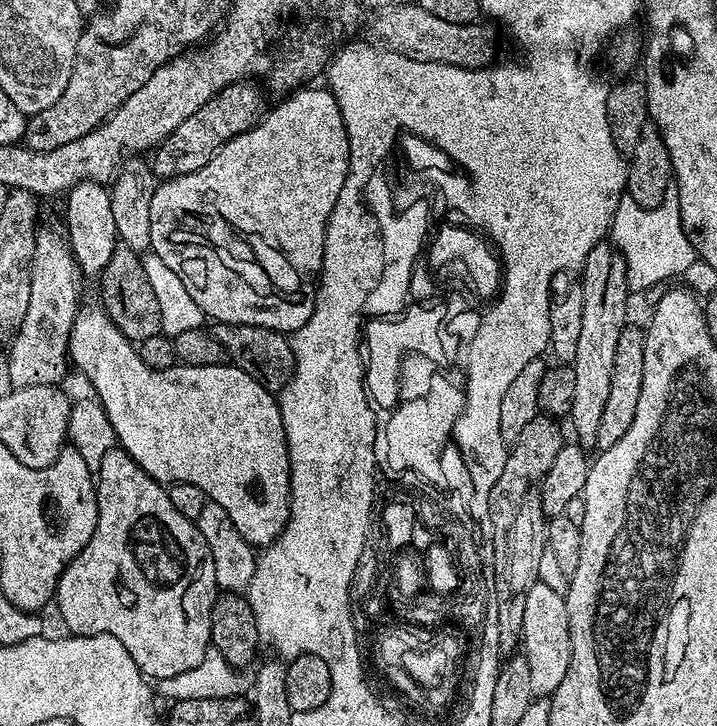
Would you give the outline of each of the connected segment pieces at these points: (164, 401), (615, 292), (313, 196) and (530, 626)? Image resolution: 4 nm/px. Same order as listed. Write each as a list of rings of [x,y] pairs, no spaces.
[[[87,302],[79,305],[74,318],[74,326],[70,330],[68,359],[74,365],[75,371],[77,368],[78,371],[84,372],[85,378],[92,383],[93,389],[91,388],[91,391],[110,418],[110,426],[114,428],[117,445],[125,448],[130,454],[130,458],[134,458],[134,462],[138,462],[138,466],[142,466],[142,470],[146,470],[146,474],[150,474],[150,478],[159,480],[165,486],[178,482],[190,482],[194,486],[198,486],[198,490],[202,490],[211,503],[222,506],[226,510],[226,514],[230,514],[230,522],[234,522],[234,526],[238,526],[238,532],[250,545],[267,546],[279,538],[282,530],[288,524],[288,515],[290,514],[290,498],[292,497],[290,494],[290,454],[286,442],[286,430],[282,426],[279,399],[269,392],[266,386],[262,386],[257,380],[250,378],[250,374],[246,374],[231,362],[218,366],[180,364],[166,370],[150,370],[150,366],[146,366],[142,362],[137,345],[126,339],[117,330],[111,318],[104,313],[103,307],[96,305],[95,308],[94,305],[87,304]]]
[[[601,242],[594,246],[594,250],[590,250],[590,254],[584,259],[582,265],[582,273],[584,277],[579,277],[579,284],[582,286],[582,331],[578,334],[578,351],[574,353],[571,367],[574,370],[574,402],[572,403],[572,411],[570,413],[570,421],[572,420],[572,432],[577,441],[584,446],[595,445],[596,431],[598,430],[598,422],[602,418],[602,410],[606,406],[606,398],[610,394],[610,378],[614,378],[614,350],[618,347],[618,334],[629,323],[628,320],[628,296],[630,297],[630,289],[627,284],[627,264],[620,253],[613,247],[611,243]]]
[[[305,86],[276,102],[276,105],[268,113],[265,111],[261,115],[259,124],[255,124],[250,130],[246,130],[230,142],[226,142],[217,150],[214,158],[210,158],[210,162],[206,166],[202,166],[190,174],[173,176],[171,180],[157,183],[154,198],[150,198],[150,242],[155,259],[168,267],[174,276],[182,278],[182,286],[186,286],[186,290],[190,290],[190,298],[194,298],[194,302],[198,302],[205,317],[211,318],[213,321],[222,324],[266,326],[275,332],[291,334],[297,332],[302,326],[306,326],[306,322],[314,310],[318,277],[324,257],[326,226],[330,214],[334,210],[334,202],[338,202],[338,194],[346,182],[350,150],[348,149],[346,126],[342,122],[342,110],[338,110],[334,94],[324,86],[312,87],[316,86]]]
[[[537,582],[530,586],[522,614],[522,654],[530,666],[530,686],[533,693],[540,698],[551,697],[566,670],[570,668],[570,622],[568,621],[568,601],[565,593],[560,592],[551,583]]]

